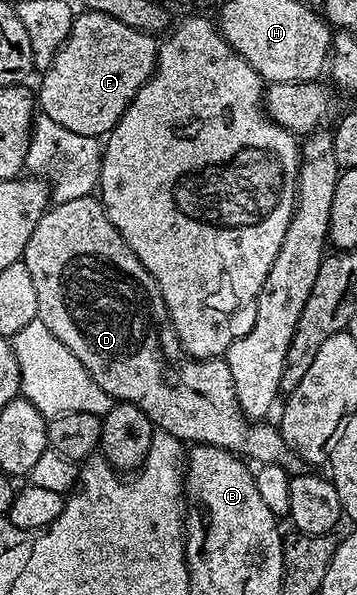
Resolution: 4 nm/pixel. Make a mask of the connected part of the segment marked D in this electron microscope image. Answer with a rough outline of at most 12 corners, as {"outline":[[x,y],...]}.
{"outline":[[101,199],[55,203],[22,260],[38,319],[155,429],[291,474],[225,359],[182,351]]}

